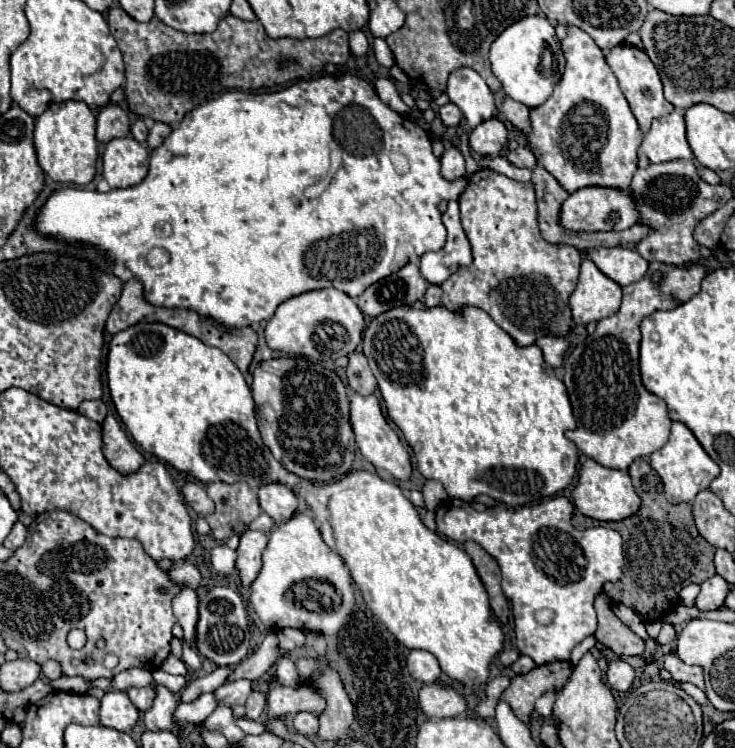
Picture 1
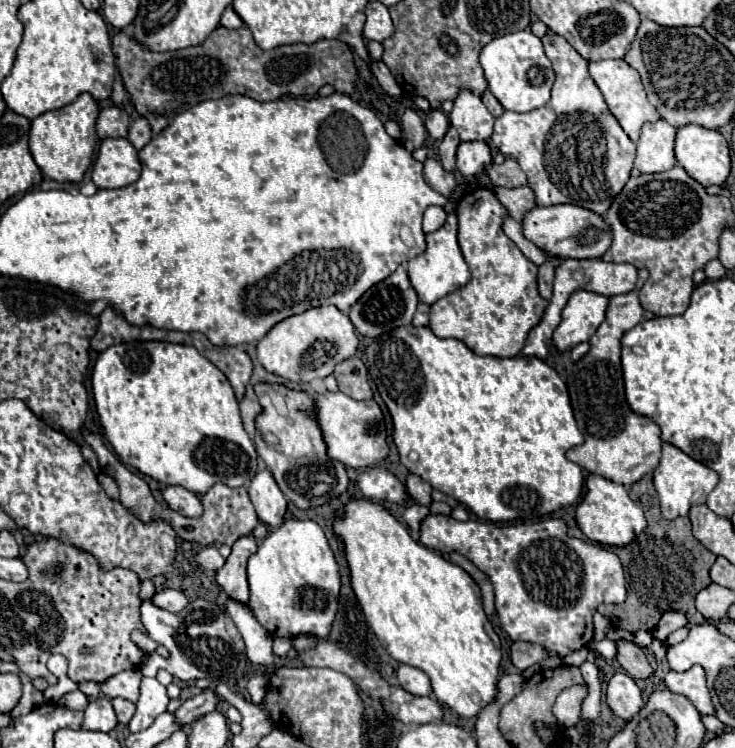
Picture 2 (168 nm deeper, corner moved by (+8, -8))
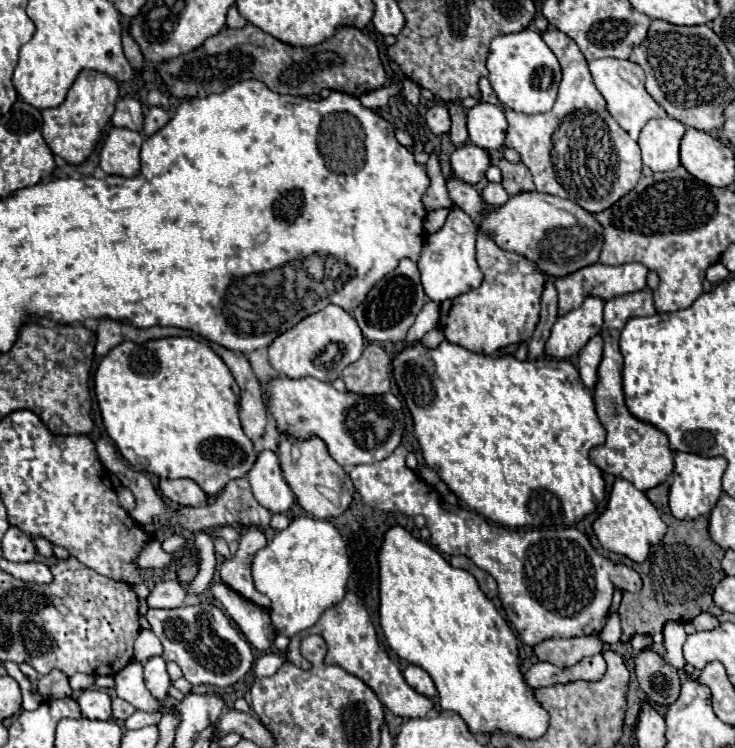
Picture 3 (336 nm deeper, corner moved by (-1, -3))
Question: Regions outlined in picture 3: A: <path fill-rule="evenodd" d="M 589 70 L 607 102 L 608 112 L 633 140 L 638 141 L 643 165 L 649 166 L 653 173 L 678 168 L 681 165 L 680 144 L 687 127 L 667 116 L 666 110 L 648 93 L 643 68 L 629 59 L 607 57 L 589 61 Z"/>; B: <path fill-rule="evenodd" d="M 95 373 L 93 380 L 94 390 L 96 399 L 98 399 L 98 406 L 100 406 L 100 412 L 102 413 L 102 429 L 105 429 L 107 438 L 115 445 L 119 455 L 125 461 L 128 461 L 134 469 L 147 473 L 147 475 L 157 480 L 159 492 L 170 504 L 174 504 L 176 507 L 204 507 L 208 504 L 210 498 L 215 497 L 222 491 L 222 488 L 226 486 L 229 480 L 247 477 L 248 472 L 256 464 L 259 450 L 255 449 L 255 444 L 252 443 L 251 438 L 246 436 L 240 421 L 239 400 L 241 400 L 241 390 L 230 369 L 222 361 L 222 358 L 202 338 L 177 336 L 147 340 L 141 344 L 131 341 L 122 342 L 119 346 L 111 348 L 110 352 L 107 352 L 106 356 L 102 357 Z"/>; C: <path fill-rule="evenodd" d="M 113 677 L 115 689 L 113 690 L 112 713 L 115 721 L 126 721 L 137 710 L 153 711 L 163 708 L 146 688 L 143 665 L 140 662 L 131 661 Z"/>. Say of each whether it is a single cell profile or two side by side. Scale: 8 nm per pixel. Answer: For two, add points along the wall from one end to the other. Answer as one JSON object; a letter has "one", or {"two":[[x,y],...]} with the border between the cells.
{"A":{"two":[[667,116],[650,119],[641,128],[637,140]]},"B":{"two":[[157,480],[159,478],[187,477],[210,497]]},"C":{"two":[[114,696],[116,695],[129,701],[137,709]]}}

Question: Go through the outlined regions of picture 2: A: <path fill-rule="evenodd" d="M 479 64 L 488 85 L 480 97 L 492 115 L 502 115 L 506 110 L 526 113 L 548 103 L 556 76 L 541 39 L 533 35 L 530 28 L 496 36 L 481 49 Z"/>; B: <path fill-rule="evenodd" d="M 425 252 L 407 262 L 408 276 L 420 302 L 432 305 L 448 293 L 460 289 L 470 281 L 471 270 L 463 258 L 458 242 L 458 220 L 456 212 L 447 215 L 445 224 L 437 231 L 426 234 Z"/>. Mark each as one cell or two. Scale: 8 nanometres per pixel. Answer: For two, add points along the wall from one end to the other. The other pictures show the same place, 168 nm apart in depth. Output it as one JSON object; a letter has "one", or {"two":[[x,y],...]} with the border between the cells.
{"A":{"two":[[487,90],[496,100],[505,110]]},"B":"one"}

